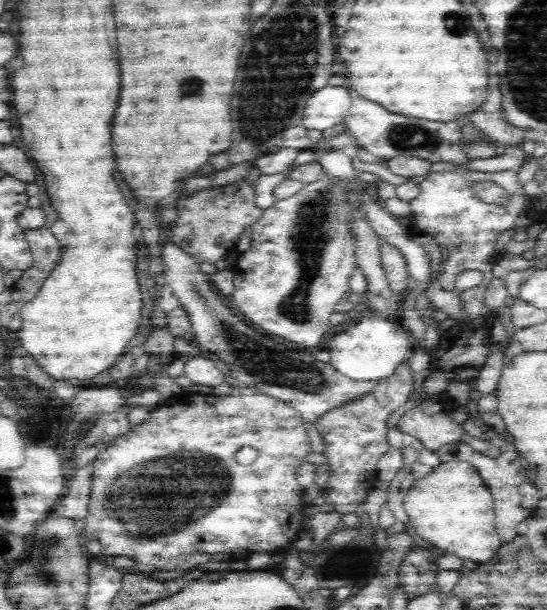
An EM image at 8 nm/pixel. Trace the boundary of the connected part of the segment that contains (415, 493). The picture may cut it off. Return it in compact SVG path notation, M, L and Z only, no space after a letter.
M461 459L441 462L427 477L416 479L404 497L406 514L410 525L417 534L429 545L432 544L438 548L439 552L457 556L468 565L473 566L489 562L502 545L493 523L493 519L495 519L493 503L491 492L487 491L487 485L483 483L483 478L479 477L475 466L468 461L461 461Z

